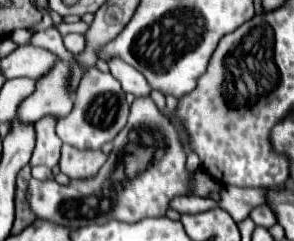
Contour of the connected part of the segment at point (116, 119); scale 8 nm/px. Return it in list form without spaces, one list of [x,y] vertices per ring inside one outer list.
[[[90,68],[76,90],[74,110],[66,118],[58,120],[56,132],[62,142],[74,148],[98,150],[102,144],[112,142],[116,134],[124,128],[128,120],[128,112],[130,112],[130,106],[126,102],[124,90],[120,88],[120,82],[114,80],[112,74],[102,74],[98,68]]]

